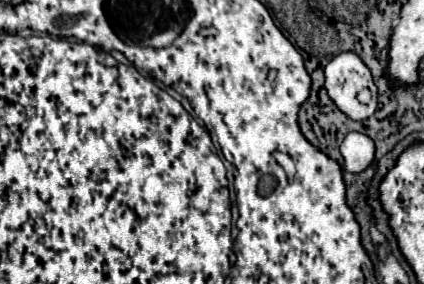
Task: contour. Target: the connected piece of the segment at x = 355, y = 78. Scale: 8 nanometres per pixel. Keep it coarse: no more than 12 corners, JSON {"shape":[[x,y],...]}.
{"shape":[[356,53],[326,69],[330,99],[352,119],[376,111],[372,73]]}

